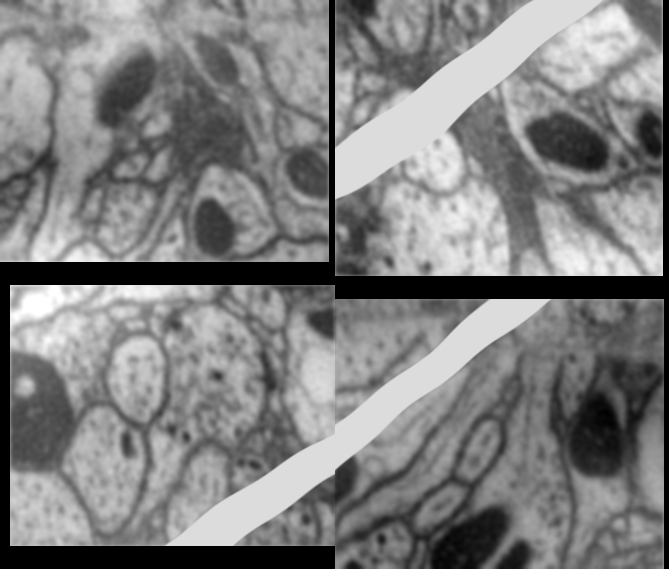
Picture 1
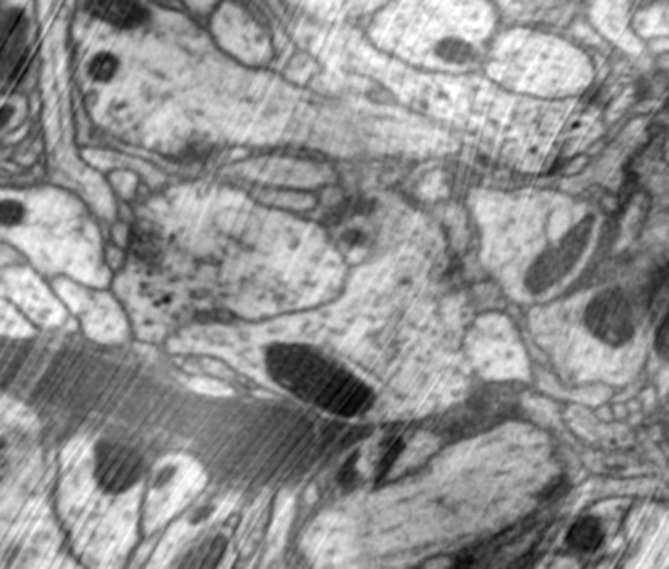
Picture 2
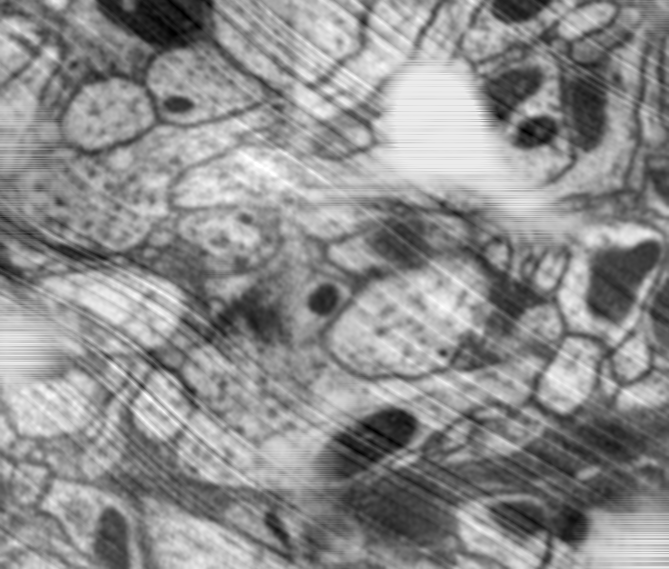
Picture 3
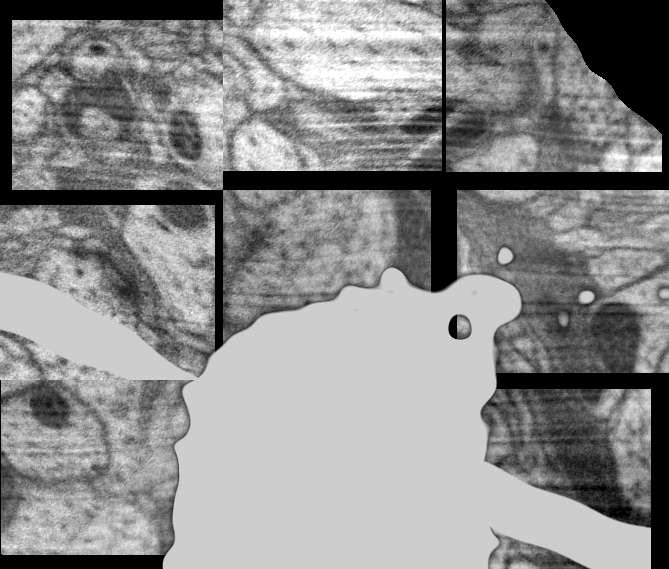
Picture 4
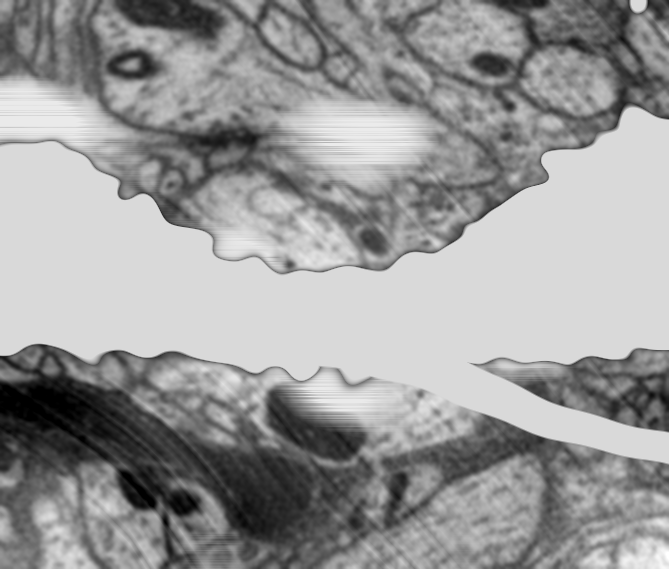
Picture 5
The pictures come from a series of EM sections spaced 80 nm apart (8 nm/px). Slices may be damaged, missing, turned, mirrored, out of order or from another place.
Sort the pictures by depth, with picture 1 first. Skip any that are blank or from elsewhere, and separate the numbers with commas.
1, 3, 5, 2, 4

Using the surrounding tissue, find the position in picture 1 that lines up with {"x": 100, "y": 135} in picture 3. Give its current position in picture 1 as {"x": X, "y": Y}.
{"x": 157, "y": 373}

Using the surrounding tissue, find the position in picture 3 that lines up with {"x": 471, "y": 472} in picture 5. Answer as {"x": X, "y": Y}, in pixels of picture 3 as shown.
{"x": 200, "y": 514}

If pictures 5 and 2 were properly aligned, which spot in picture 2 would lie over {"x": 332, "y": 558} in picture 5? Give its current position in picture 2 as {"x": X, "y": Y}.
{"x": 318, "y": 501}

